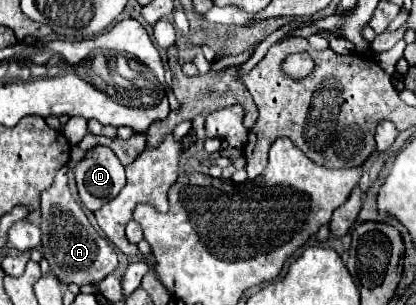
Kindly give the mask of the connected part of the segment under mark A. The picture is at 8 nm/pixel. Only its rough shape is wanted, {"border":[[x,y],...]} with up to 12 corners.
{"border":[[67,188],[41,196],[41,248],[63,284],[99,284],[117,254]]}

